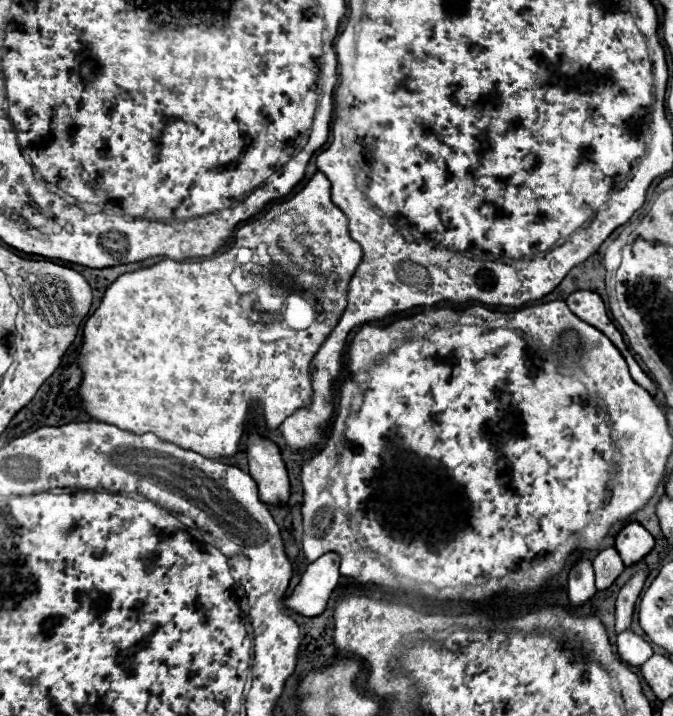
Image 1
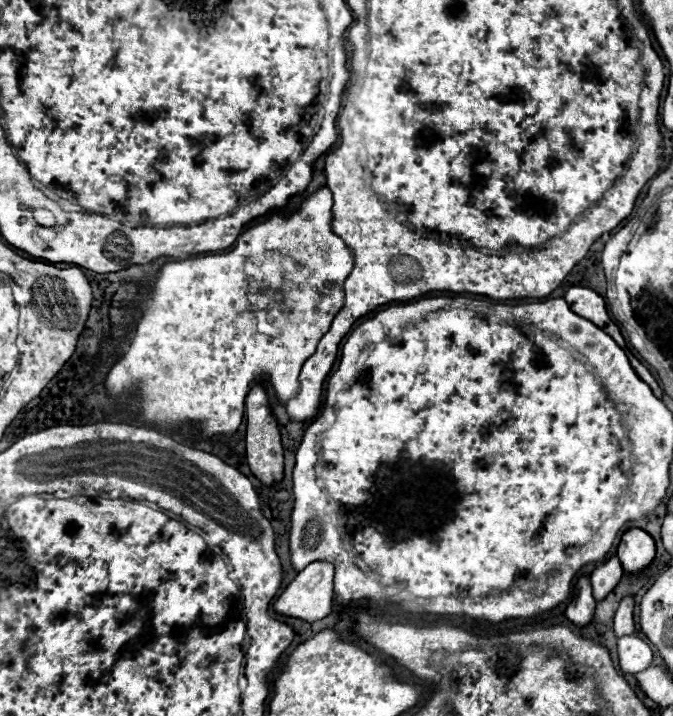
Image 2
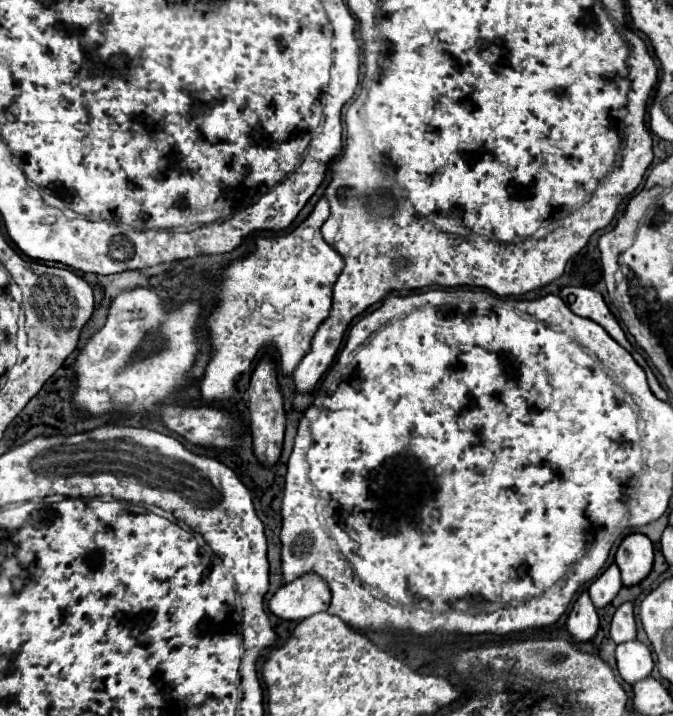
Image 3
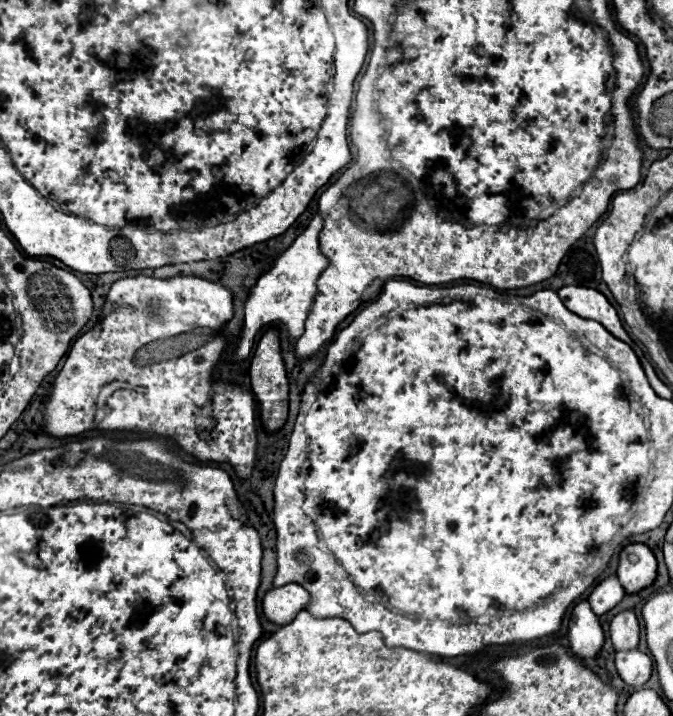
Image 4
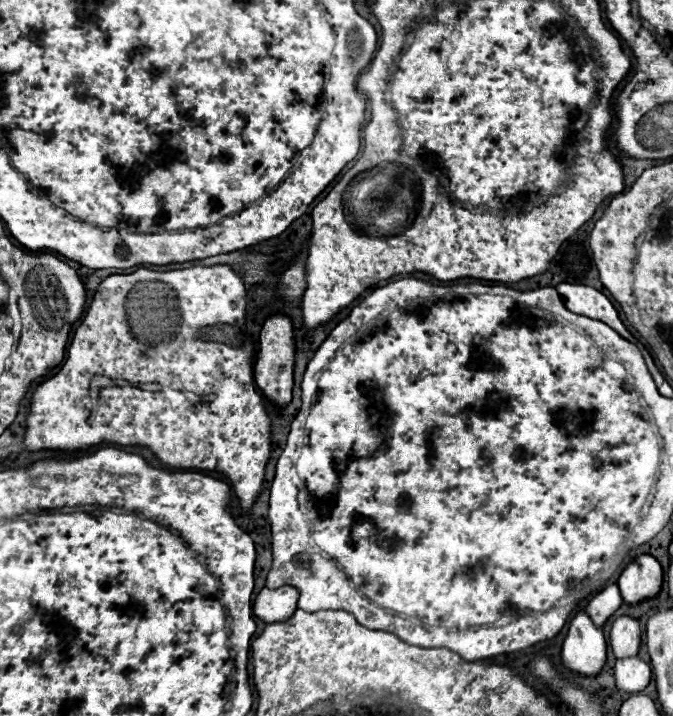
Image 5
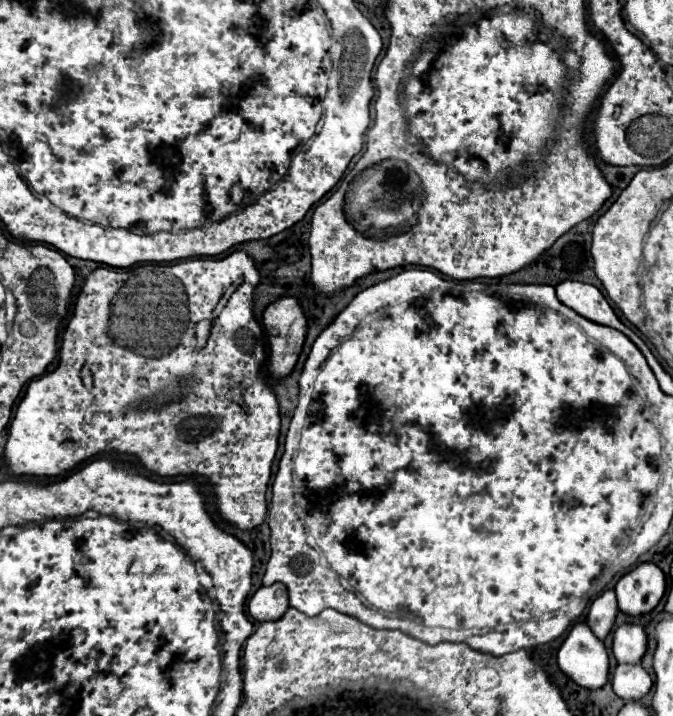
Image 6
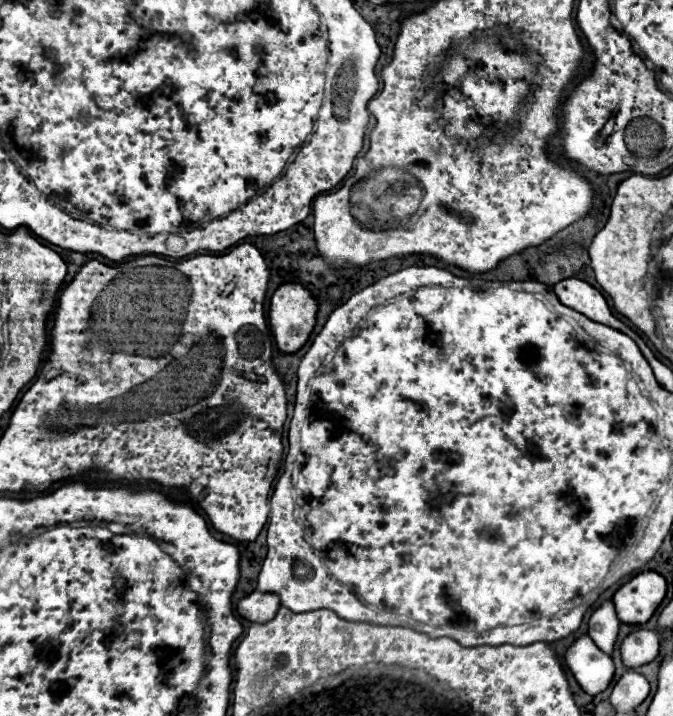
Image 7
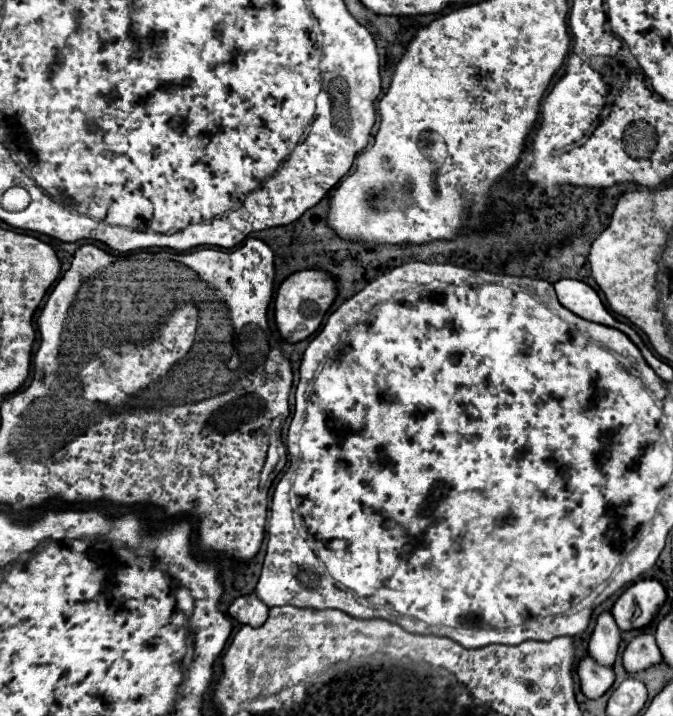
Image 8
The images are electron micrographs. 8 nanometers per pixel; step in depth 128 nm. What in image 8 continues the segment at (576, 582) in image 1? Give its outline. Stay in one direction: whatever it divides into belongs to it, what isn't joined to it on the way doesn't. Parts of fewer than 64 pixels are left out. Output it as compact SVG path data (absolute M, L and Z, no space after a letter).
M590 654L580 658L578 662L580 688L586 698L600 698L614 682L614 670L608 666L600 666Z

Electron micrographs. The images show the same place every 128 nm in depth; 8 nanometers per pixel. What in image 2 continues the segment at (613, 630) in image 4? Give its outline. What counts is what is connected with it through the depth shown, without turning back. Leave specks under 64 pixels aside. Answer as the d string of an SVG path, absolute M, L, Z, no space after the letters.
M634 596L622 598L614 616L614 632L618 638L634 632Z

